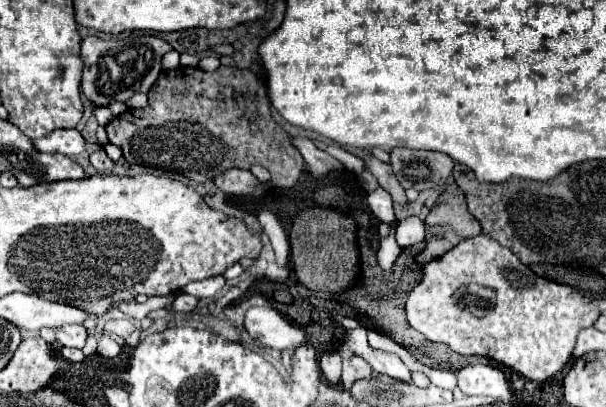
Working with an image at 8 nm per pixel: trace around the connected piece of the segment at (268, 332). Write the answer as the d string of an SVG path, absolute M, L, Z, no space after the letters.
M251 307L245 315L245 331L273 349L297 349L307 343L307 331L291 325L271 307Z

